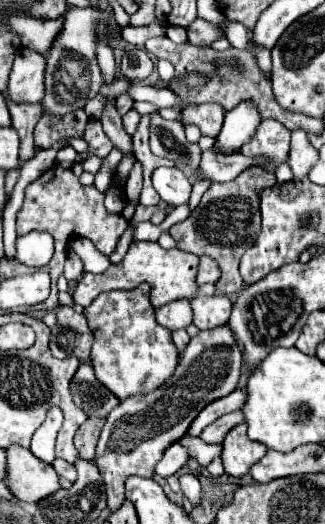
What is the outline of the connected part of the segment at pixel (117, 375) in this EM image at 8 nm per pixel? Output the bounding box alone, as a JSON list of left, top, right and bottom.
[84,283,178,401]

